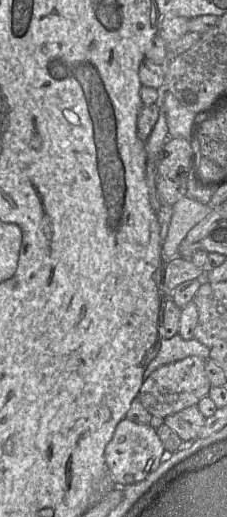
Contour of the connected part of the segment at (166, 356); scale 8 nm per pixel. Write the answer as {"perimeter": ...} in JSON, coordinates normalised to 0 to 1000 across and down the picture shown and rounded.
{"perimeter":[[[784,644],[758,654],[722,654],[709,660],[700,681],[652,704],[652,718],[665,721],[714,706],[762,702],[837,689],[872,689],[899,696],[916,696],[925,673],[894,667],[859,654],[815,658]]]}

